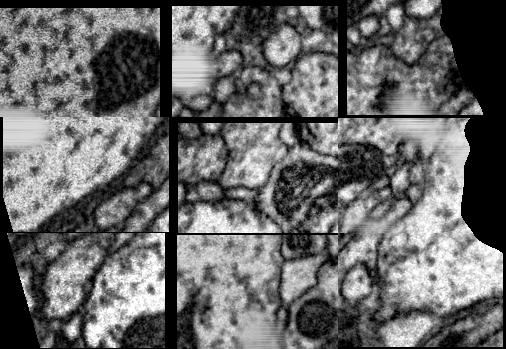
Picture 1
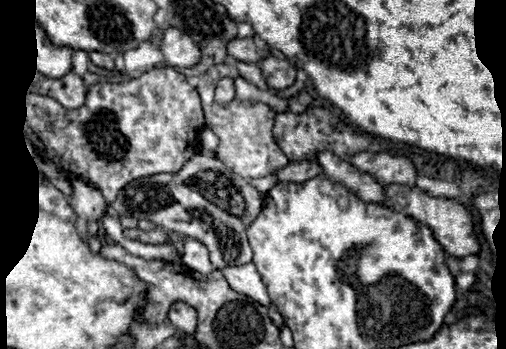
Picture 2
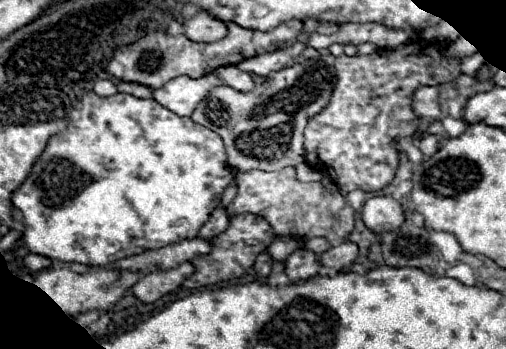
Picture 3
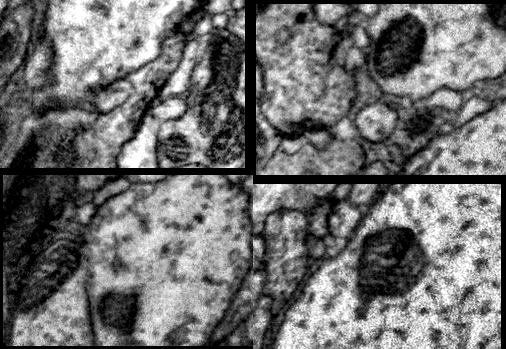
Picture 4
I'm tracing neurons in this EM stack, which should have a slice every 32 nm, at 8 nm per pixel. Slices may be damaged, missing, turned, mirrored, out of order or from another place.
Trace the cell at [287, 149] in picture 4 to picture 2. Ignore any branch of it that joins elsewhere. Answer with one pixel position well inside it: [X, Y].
[209, 139]

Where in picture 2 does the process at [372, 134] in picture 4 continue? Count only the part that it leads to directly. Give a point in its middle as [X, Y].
[180, 50]

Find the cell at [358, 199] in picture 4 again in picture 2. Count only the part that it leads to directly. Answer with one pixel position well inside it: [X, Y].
[244, 49]

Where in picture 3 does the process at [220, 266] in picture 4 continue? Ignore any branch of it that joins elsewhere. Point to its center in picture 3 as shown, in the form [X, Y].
[130, 176]

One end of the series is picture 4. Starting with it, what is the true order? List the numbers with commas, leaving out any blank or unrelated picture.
4, 3, 1, 2

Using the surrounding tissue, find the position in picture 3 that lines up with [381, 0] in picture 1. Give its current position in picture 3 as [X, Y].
[461, 146]

